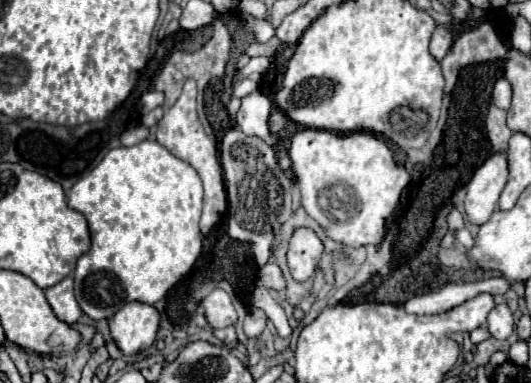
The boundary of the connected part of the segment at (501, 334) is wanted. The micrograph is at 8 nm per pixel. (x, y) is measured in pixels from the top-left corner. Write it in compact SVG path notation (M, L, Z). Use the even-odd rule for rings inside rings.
M505 303L495 305L487 317L487 329L495 339L507 339L513 333L513 315Z

